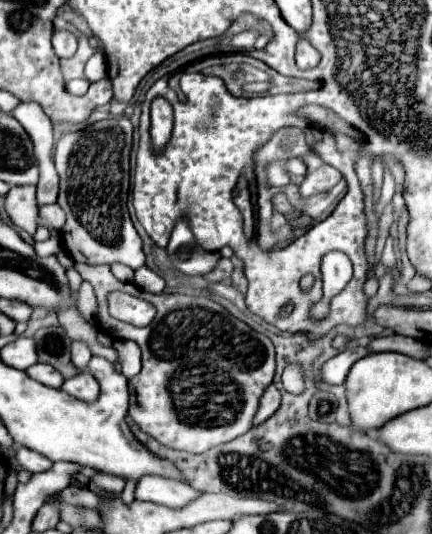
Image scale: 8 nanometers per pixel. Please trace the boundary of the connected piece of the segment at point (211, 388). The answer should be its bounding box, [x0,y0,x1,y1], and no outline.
[74,263,276,455]

